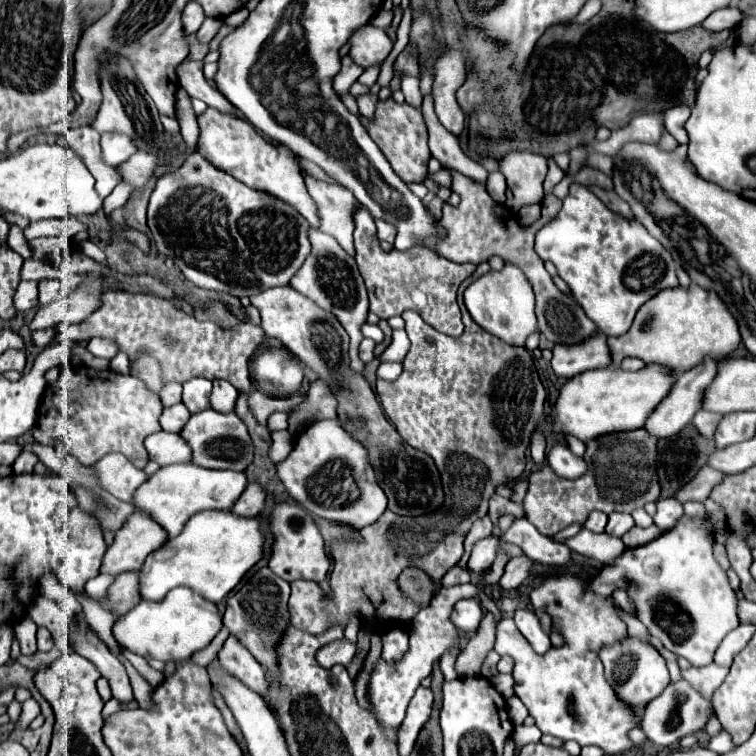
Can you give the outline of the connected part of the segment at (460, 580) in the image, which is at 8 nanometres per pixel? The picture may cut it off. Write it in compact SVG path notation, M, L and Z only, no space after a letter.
M453 566L441 580L441 586L443 588L449 588L449 586L455 586L455 584L465 584L469 582L469 570L461 570L459 566Z

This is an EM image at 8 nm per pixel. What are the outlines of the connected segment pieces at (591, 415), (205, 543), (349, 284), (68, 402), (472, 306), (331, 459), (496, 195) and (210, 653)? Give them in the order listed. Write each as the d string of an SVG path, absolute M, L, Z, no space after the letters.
M647 364L637 372L625 372L613 366L581 372L567 380L561 388L561 394L555 402L553 430L561 436L571 434L587 442L609 432L643 428L651 410L655 410L655 406L669 394L675 378L677 374L673 370L659 364Z
M203 510L195 514L185 530L169 538L155 554L147 556L141 570L141 596L145 600L163 600L175 586L189 586L211 602L221 602L241 578L263 558L261 518L243 518L231 510Z
M309 230L309 236L311 236L313 250L311 250L309 258L305 260L305 264L301 266L301 270L291 278L291 286L339 318L339 322L351 336L351 348L349 348L351 364L349 366L355 374L363 374L365 364L359 358L359 344L363 340L361 326L367 322L367 312L369 312L369 300L367 300L367 290L365 290L363 278L357 270L355 258L351 258L345 250L341 250L341 246L335 242L335 238L331 238L319 230Z
M63 366L59 380L49 384L43 392L33 438L43 446L61 446L85 466L93 466L111 452L121 452L137 468L145 468L149 454L143 440L161 430L161 412L163 404L157 394L147 390L147 386L131 374L93 370L87 366Z
M505 264L501 272L487 272L479 280L467 286L465 290L465 306L471 318L483 328L495 334L499 340L511 346L525 346L525 340L531 332L537 332L535 318L535 300L531 284L527 284L525 274L511 264Z
M339 418L313 422L299 432L287 460L277 464L277 474L291 498L305 510L333 522L349 524L357 530L375 522L387 508L387 496L377 486L365 446L343 428Z
M499 170L489 173L487 178L487 192L489 192L489 196L497 204L505 204L507 186L505 186L505 178L503 178L503 174Z
M223 626L219 634L217 634L207 647L192 655L191 661L195 662L195 664L206 667L217 657L218 652L228 637L229 630L227 627Z

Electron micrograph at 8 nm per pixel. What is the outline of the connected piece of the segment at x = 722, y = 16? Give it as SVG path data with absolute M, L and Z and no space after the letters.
M729 6L729 8L715 10L701 26L707 28L707 30L713 30L713 32L721 32L721 30L737 26L741 20L743 20L743 12L739 8Z

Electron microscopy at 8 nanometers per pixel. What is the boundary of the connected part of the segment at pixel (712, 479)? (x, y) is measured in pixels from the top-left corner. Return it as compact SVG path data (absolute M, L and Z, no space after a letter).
M703 466L699 470L699 474L687 484L683 486L683 490L679 490L675 494L675 498L683 504L687 500L697 500L697 502L703 502L705 498L709 498L711 490L725 478L725 474L721 470L715 470L711 466Z

